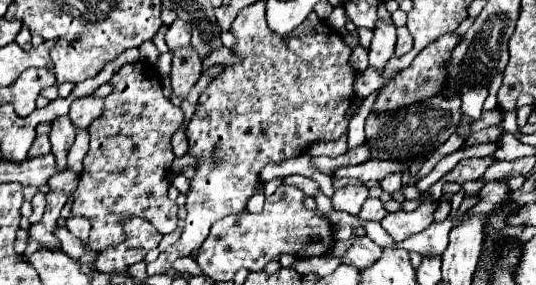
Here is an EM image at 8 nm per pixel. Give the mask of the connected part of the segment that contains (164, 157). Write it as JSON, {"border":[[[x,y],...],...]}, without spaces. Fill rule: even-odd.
{"border":[[[142,62],[124,64],[110,84],[112,92],[104,98],[106,110],[88,128],[90,148],[78,188],[72,194],[72,214],[86,216],[92,222],[88,240],[92,250],[118,246],[126,238],[126,218],[140,216],[160,234],[174,232],[178,224],[178,206],[168,200],[166,192],[174,160],[170,138],[184,120],[182,110],[162,94],[160,76]]]}

